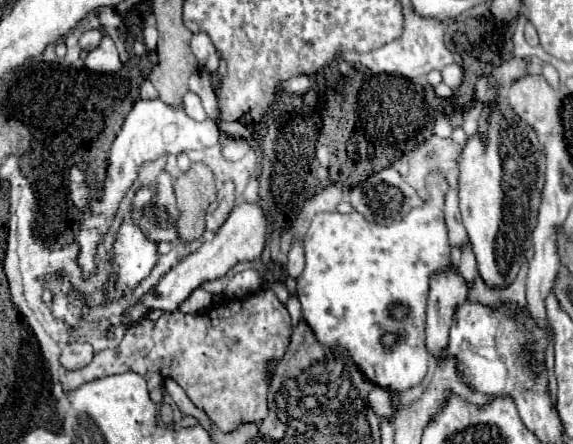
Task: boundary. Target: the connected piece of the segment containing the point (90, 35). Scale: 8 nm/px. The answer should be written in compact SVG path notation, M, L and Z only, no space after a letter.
M97 29L85 31L85 33L81 35L81 39L79 39L79 47L85 49L85 51L93 51L93 49L99 45L101 37L103 37L103 35L101 35L101 31L97 31Z

